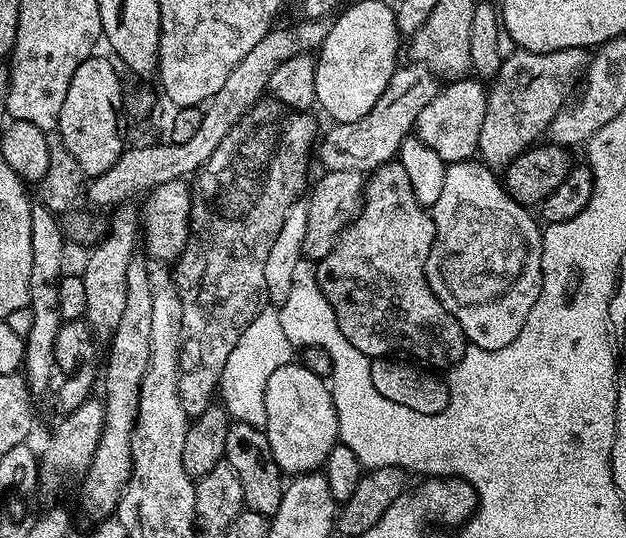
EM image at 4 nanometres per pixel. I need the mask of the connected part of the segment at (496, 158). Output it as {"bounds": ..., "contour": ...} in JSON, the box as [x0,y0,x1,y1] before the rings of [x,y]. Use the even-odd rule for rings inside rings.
{"bounds":[477,48,588,170],"contour":[[[562,48],[558,52],[524,52],[517,50],[503,59],[499,72],[489,81],[484,110],[484,126],[480,126],[480,142],[477,155],[483,164],[495,170],[504,170],[521,152],[526,151],[550,127],[552,118],[567,103],[566,95],[574,84],[574,79],[583,75],[588,63],[585,48]]]}

